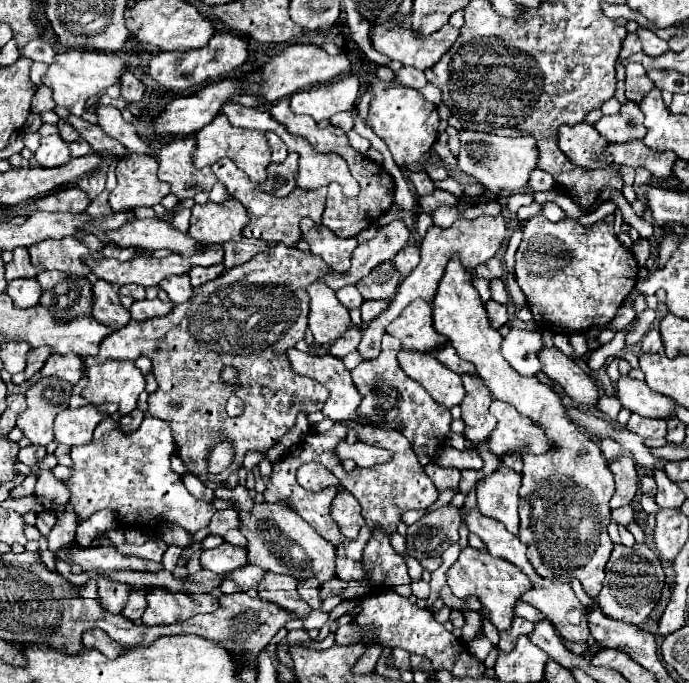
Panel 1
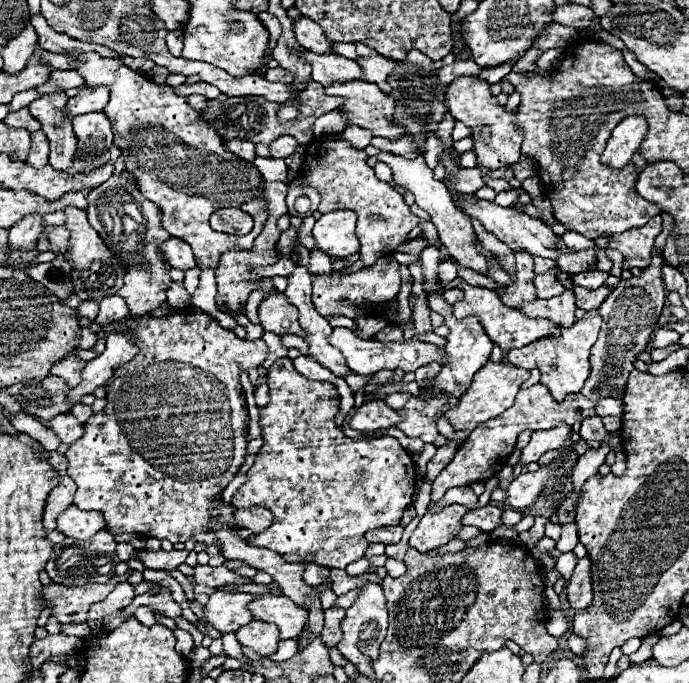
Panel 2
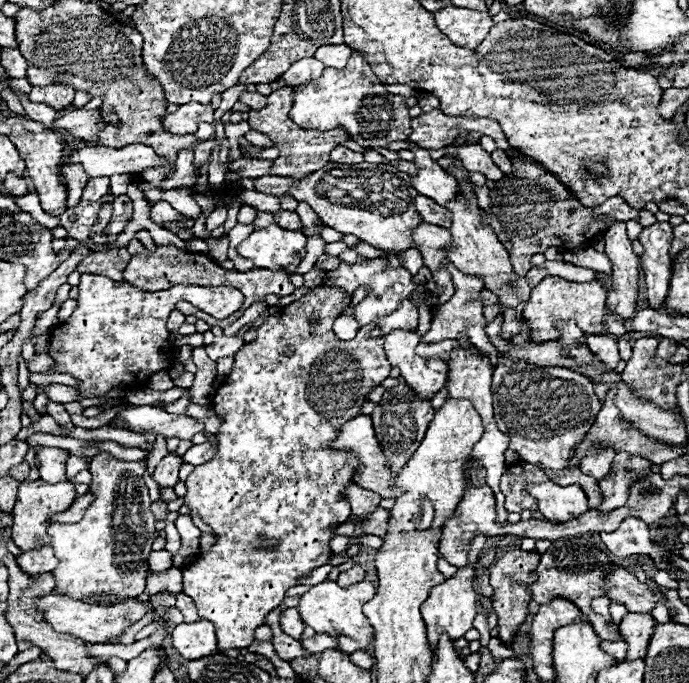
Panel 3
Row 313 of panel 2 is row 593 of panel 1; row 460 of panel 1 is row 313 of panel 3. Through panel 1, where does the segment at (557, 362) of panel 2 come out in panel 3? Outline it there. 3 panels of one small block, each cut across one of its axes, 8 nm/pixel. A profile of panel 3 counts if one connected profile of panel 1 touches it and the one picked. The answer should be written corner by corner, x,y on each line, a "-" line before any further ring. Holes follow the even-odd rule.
546,276
534,290
524,306
524,320
530,330
533,343
543,343
557,339
556,322
574,320
578,328
586,334
602,334
606,322
606,288
598,282
570,282
560,276

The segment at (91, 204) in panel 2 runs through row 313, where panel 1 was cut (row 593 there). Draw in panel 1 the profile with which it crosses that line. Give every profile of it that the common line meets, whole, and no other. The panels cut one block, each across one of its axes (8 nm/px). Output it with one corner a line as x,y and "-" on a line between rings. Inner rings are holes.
134,588
134,590
130,590
128,602
126,602
122,614
124,614
126,618
130,618
130,620
138,620
138,618
144,614
146,606
148,606
146,594
148,594
146,588

